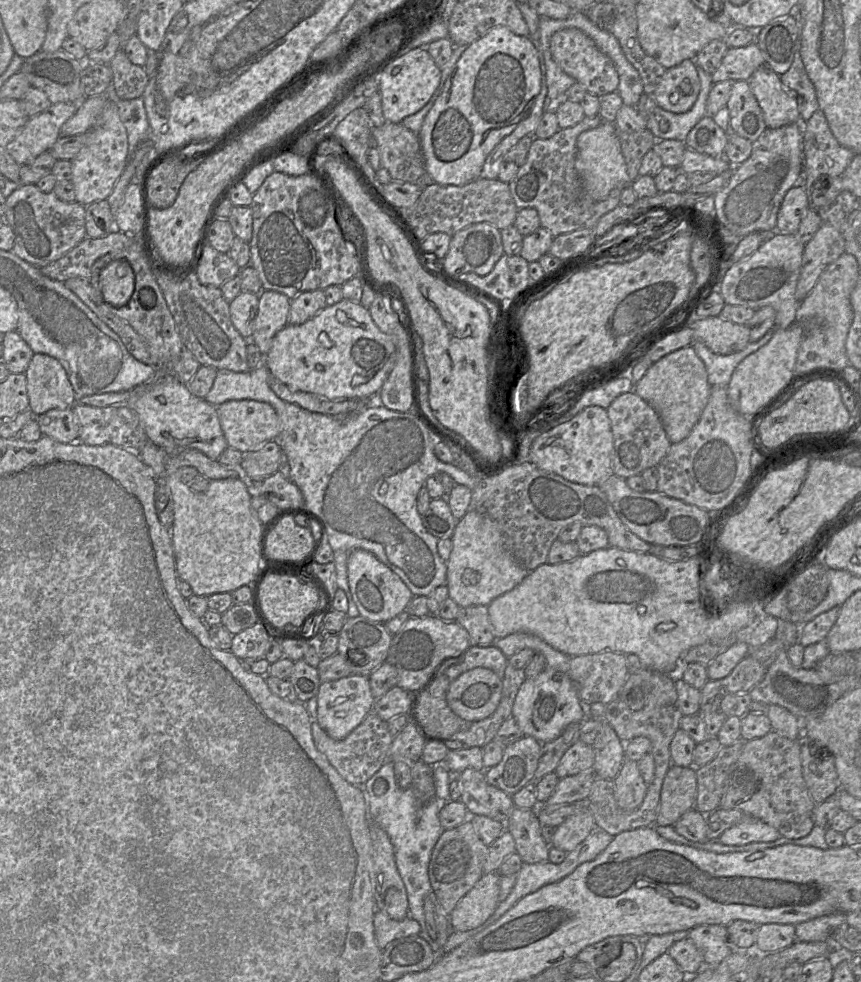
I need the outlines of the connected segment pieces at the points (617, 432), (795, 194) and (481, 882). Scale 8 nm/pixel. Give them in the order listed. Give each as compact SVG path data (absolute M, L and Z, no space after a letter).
M634 390L617 396L606 410L613 435L613 474L627 479L633 475L640 475L642 471L647 468L656 467L666 455L671 445L657 412L645 400L637 395Z
M802 183L791 187L779 208L776 231L795 234L809 209L809 202L807 191Z
M499 873L483 874L451 912L449 918L452 930L464 932L482 925L500 903L499 893Z

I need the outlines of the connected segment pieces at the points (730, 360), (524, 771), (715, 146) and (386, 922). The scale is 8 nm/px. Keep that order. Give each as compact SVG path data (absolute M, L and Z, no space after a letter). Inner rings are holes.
M770 330L758 341L750 342L743 350L730 355L716 354L700 341L694 341L691 345L705 365L710 386L727 385L736 366L744 358L765 346L773 334L774 330Z
M524 736L507 745L501 762L484 770L487 782L508 795L515 794L533 782L542 745L531 736Z
M705 115L688 133L685 145L696 152L713 157L725 157L728 132L719 127L714 119Z
M381 911L374 915L374 934L377 945L384 949L394 940L420 934L420 925L417 921L406 917L403 920L394 920Z

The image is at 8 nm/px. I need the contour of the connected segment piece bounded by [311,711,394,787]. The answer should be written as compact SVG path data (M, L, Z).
M374 711L344 739L335 740L327 735L318 721L311 722L315 747L326 756L330 764L350 784L363 787L364 784L387 762L393 736L389 732L388 721L382 720Z

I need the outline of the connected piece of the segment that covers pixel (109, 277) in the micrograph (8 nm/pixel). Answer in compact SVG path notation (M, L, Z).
M125 260L107 264L99 274L99 288L105 303L122 307L130 300L135 288L135 275Z

